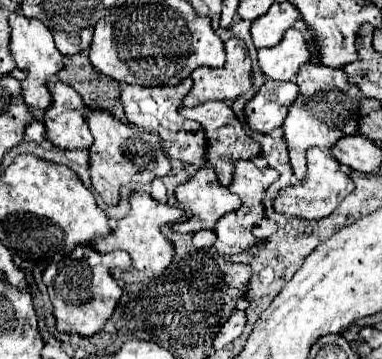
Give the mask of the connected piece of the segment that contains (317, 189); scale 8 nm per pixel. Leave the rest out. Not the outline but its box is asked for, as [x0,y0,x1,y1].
[272,148,354,220]

